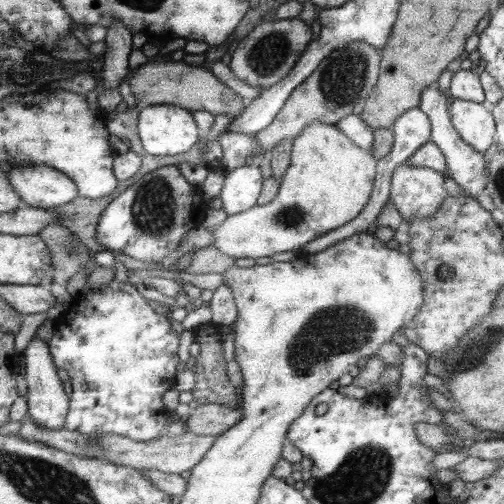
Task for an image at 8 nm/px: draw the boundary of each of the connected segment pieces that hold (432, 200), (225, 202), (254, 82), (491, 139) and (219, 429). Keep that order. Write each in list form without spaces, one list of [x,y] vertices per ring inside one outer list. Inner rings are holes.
[[[400,164],[392,173],[389,198],[402,213],[403,221],[429,218],[448,195],[444,188],[446,173],[431,168]]]
[[[257,165],[240,166],[225,175],[218,198],[227,216],[240,214],[254,208],[259,202],[262,174]]]
[[[296,16],[287,19],[274,19],[262,22],[260,18],[256,26],[247,34],[241,36],[234,50],[234,54],[229,57],[229,65],[232,72],[239,80],[246,82],[253,87],[270,89],[272,85],[278,84],[280,80],[286,79],[288,74],[299,62],[300,56],[304,54],[314,38],[310,26]]]
[[[451,99],[449,116],[460,138],[477,152],[485,154],[495,144],[498,128],[486,103]]]
[[[198,404],[186,416],[187,432],[197,435],[220,435],[243,419],[242,409],[221,404]]]

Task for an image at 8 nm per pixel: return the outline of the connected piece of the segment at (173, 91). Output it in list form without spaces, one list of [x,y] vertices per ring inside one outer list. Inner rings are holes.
[[[161,58],[149,60],[128,74],[130,90],[144,105],[178,105],[179,108],[206,110],[212,115],[240,116],[246,109],[244,98],[229,85],[223,84],[219,77],[204,66],[188,65],[181,61],[164,61]]]

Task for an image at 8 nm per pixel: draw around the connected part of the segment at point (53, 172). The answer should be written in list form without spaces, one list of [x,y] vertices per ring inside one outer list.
[[[36,165],[10,167],[12,184],[28,207],[62,207],[81,196],[75,181],[59,169]]]

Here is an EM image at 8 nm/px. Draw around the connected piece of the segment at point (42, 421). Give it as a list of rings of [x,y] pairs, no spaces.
[[[35,334],[25,350],[26,382],[28,384],[28,392],[25,396],[28,405],[27,414],[30,419],[36,421],[36,425],[44,429],[62,431],[67,428],[68,400],[71,398],[68,398],[68,392],[64,392],[64,384],[60,376],[56,374],[58,368],[56,368],[48,343]]]

